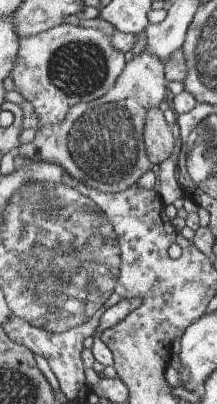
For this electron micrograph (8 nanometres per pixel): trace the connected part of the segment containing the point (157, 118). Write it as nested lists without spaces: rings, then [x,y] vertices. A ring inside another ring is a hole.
[[[153,107],[146,112],[143,140],[146,142],[146,155],[151,165],[159,164],[170,156],[175,142],[169,126],[163,120],[161,107]]]

